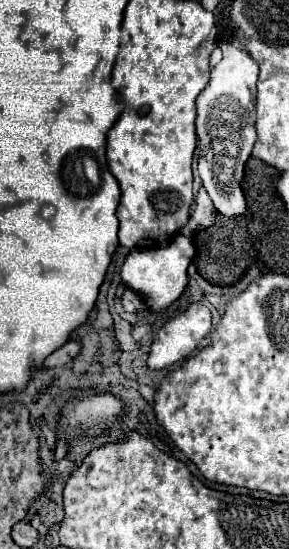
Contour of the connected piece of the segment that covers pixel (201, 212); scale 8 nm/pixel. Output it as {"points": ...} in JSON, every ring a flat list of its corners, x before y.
{"points":[[200,189,196,195,196,207,194,207,186,227,180,229,180,233,186,237,192,237,196,231,210,227,214,223,214,217,216,217,216,211,212,207,212,201,208,199,208,193,204,189]]}

